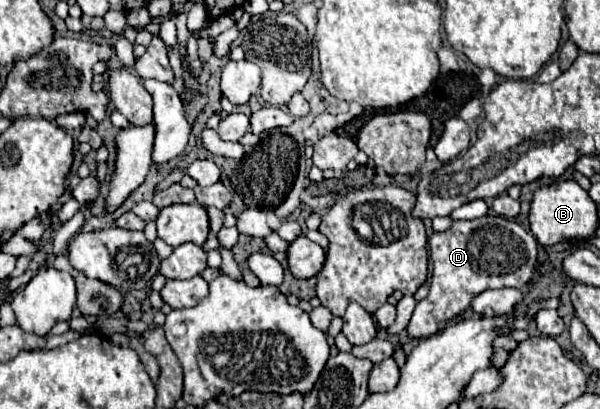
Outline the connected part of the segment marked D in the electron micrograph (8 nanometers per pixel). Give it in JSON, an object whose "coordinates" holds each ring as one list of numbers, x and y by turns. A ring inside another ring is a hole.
{"coordinates":[[487,214,475,220,455,220,449,230,435,232,429,238,429,250,433,260,431,290,413,310,407,324,409,338,427,338,441,332,449,320,467,312,473,298,483,290,527,286,535,274,539,244,521,224,503,216]]}

